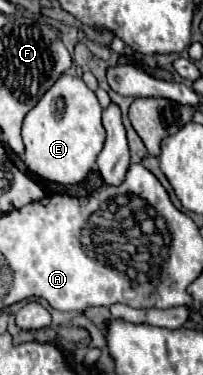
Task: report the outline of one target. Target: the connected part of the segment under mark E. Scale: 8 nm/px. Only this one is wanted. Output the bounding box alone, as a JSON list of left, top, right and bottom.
[23,74,105,186]

